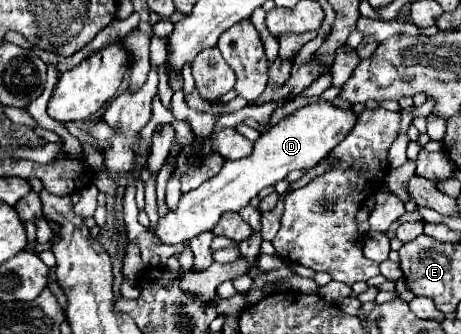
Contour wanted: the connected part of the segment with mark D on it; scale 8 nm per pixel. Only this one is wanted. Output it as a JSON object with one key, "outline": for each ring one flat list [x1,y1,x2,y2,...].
{"outline":[[313,102,305,108,299,108,289,118,273,126,273,130,261,134,255,140,251,156,241,160,227,160,217,176,183,194,175,210,167,210,165,216,159,216,153,234,161,244,181,244,193,240,203,232,211,232,225,212,239,212,263,188,275,186,293,170,309,170,317,166,347,136,353,126,353,110,341,110,331,102]]}

